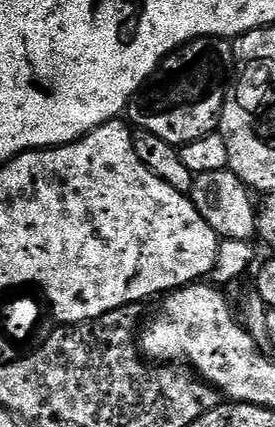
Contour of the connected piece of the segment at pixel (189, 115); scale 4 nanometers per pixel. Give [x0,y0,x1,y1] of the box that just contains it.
[125,38,233,148]

